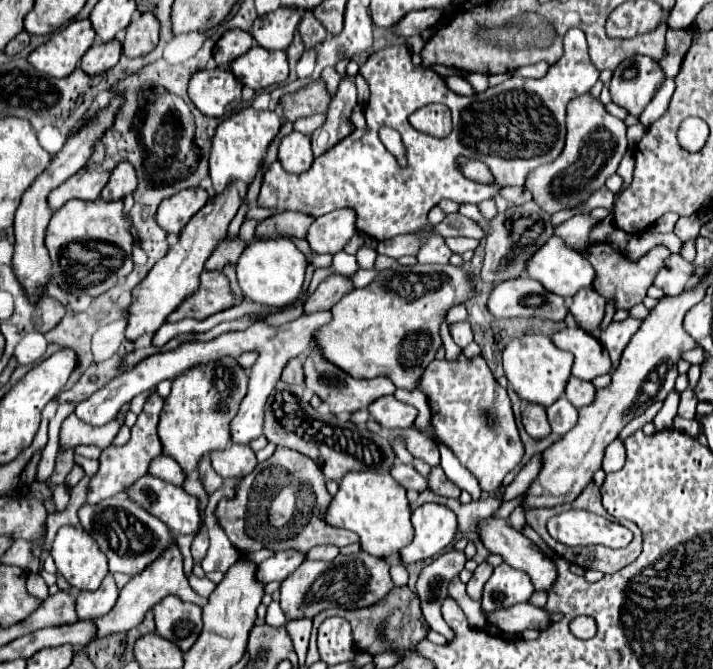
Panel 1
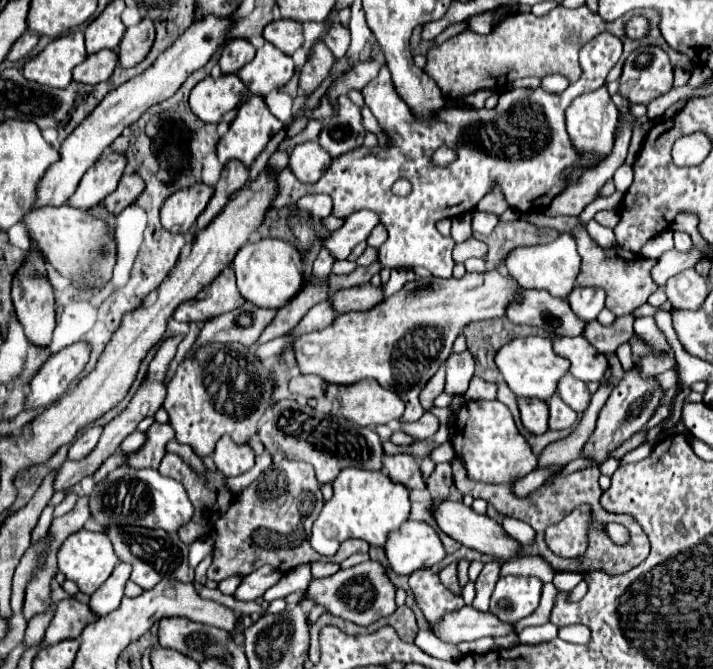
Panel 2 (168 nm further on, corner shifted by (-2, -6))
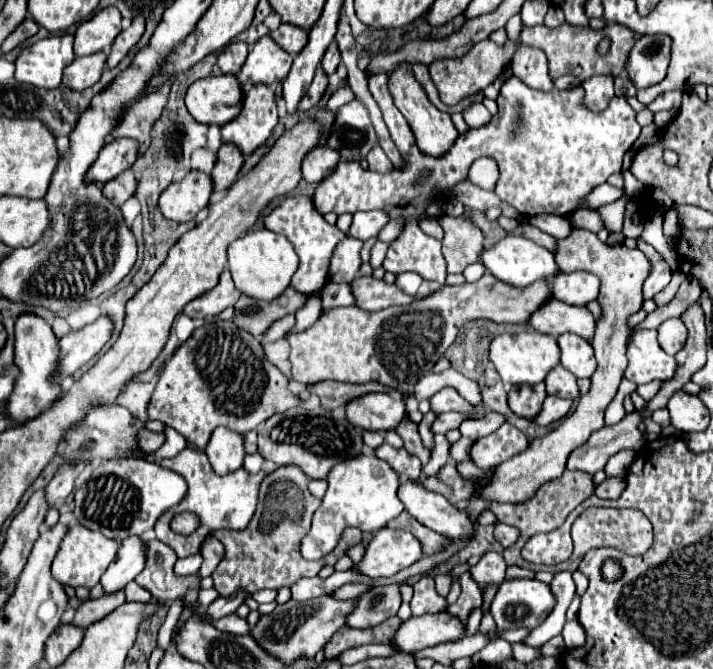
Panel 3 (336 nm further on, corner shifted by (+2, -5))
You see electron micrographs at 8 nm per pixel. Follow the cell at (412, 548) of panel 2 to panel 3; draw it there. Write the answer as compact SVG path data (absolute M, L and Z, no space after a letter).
M380 529L374 533L370 543L364 549L360 563L354 563L352 569L370 577L392 577L408 565L416 563L422 557L422 547L418 539L402 529Z

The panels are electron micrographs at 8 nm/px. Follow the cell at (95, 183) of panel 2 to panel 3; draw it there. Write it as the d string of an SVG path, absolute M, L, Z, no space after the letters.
M112 139L108 141L98 159L92 163L92 167L86 173L88 181L94 181L98 185L114 179L116 175L120 175L122 171L130 169L138 157L138 149L140 143L136 143L136 139Z

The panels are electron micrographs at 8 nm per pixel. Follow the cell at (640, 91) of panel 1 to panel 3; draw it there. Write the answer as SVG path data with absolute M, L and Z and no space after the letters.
M642 35L636 39L626 63L626 71L636 89L652 87L666 77L670 45L672 39L668 35Z

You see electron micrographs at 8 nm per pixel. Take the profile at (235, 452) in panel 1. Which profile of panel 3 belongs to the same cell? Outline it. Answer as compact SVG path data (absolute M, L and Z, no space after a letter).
M218 427L212 431L212 437L204 449L204 453L210 459L210 465L214 473L226 475L230 471L236 471L242 467L242 459L246 455L242 435L234 433L232 429Z

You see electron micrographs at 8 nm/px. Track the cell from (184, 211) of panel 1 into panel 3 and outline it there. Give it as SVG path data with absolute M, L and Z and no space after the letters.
M190 171L180 181L170 183L160 195L160 211L172 221L192 221L212 195L212 179L202 171Z

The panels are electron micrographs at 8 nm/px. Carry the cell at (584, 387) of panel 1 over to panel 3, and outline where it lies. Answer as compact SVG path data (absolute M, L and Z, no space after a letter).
M556 365L546 375L544 383L546 383L548 395L556 395L556 397L564 397L564 399L578 399L580 397L578 385L576 385L576 377L568 369L564 369L560 365Z

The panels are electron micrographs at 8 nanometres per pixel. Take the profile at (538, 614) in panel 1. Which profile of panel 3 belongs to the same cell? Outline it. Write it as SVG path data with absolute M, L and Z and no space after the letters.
M434 613L424 617L412 615L398 627L392 645L402 653L416 653L420 649L434 647L446 641L458 641L462 637L464 625L448 613Z

